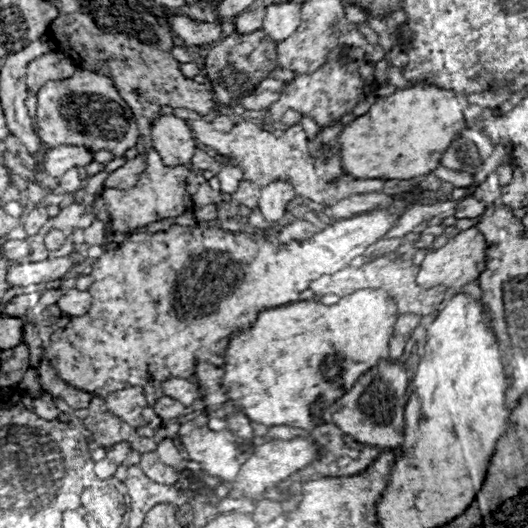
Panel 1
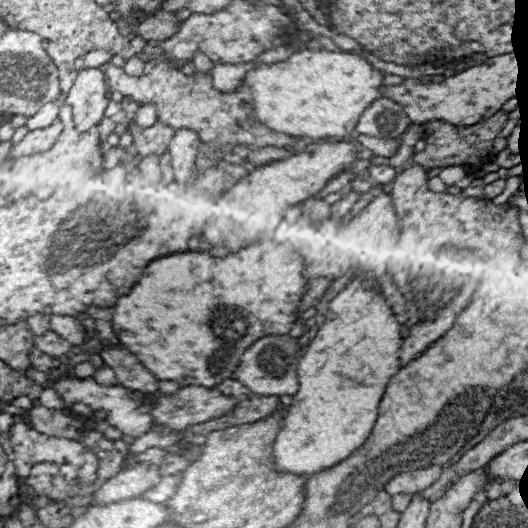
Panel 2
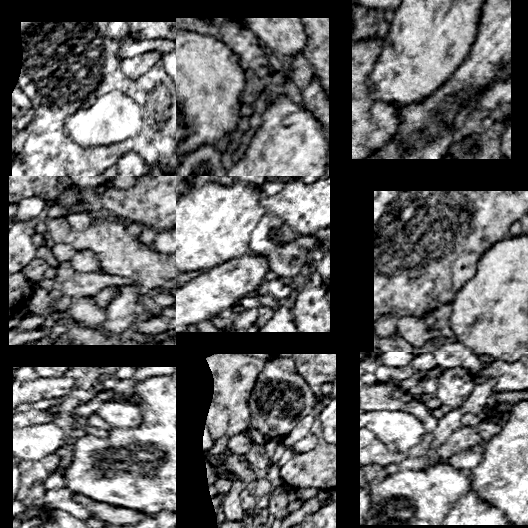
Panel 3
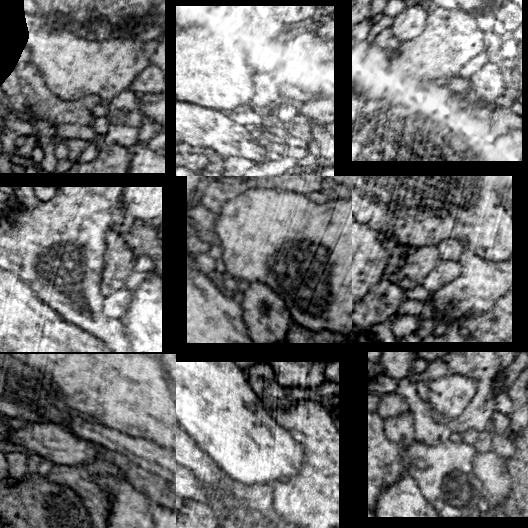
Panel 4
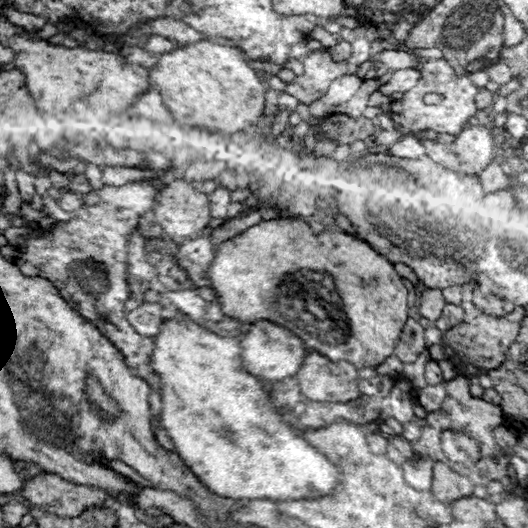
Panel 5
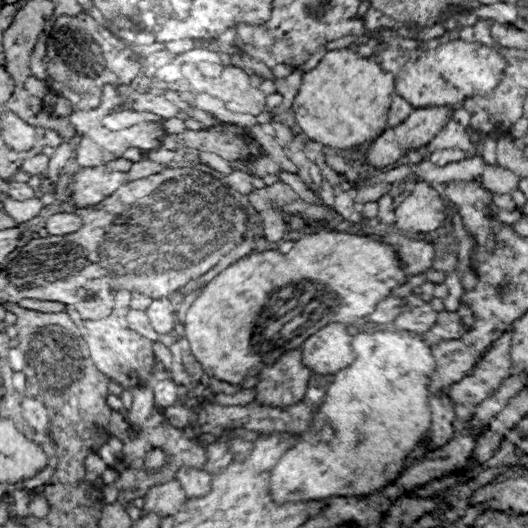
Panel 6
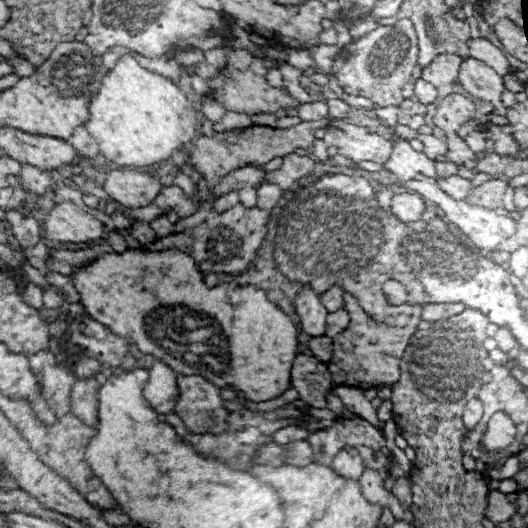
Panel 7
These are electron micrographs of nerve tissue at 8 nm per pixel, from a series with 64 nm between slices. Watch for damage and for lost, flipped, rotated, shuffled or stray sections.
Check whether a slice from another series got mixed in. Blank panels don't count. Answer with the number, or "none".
none

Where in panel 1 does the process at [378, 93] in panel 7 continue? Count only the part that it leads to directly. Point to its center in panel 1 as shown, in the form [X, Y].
[90, 112]

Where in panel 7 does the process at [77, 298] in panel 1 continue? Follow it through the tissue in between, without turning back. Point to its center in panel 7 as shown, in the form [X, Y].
[408, 207]

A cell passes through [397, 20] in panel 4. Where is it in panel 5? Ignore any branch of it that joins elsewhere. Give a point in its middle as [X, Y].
[403, 80]

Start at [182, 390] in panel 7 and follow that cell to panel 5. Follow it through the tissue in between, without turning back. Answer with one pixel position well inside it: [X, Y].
[323, 381]

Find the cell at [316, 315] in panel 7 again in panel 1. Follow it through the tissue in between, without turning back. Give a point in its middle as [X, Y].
[179, 389]

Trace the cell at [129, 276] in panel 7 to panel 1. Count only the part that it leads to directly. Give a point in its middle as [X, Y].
[289, 368]

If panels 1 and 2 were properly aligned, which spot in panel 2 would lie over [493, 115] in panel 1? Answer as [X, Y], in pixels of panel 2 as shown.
[418, 87]

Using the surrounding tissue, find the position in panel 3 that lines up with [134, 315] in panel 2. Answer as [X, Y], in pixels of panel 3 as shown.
[468, 310]

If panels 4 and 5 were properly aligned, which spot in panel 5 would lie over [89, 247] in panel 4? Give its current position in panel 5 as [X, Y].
[117, 260]

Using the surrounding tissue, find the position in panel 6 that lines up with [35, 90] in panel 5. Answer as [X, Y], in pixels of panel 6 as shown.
[500, 80]

